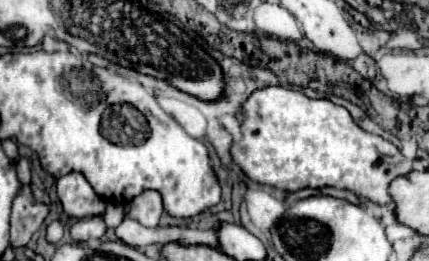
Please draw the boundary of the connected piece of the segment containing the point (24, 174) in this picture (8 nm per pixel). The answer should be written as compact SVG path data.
M24 157L16 159L16 171L18 171L20 181L22 181L24 185L28 185L28 183L30 183L30 163L28 163Z

